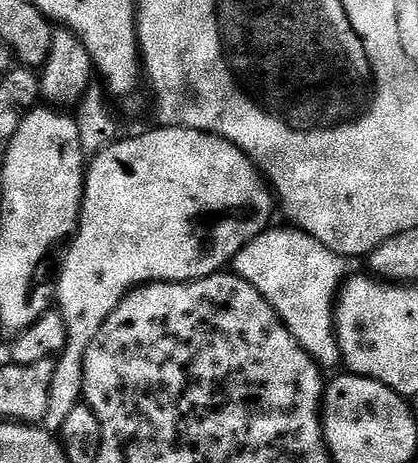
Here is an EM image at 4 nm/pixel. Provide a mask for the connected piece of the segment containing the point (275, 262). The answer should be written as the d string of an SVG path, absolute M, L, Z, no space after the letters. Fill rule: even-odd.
M295 227L265 228L264 232L246 243L232 260L231 272L241 277L266 299L282 324L300 348L328 371L341 364L340 344L336 342L334 314L336 298L346 280L345 258L330 251L318 239Z

